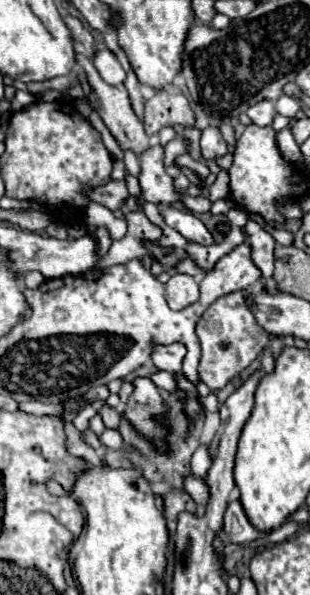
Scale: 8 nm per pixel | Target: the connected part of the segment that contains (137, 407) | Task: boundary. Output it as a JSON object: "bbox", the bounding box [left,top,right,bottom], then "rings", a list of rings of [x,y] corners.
{"bbox":[126,378,166,448],"rings":[[[134,378],[134,392],[128,398],[126,404],[126,418],[136,426],[138,432],[142,432],[146,438],[150,438],[156,448],[164,448],[164,428],[158,426],[154,416],[166,412],[166,406],[160,398],[158,388],[150,378]]]}

